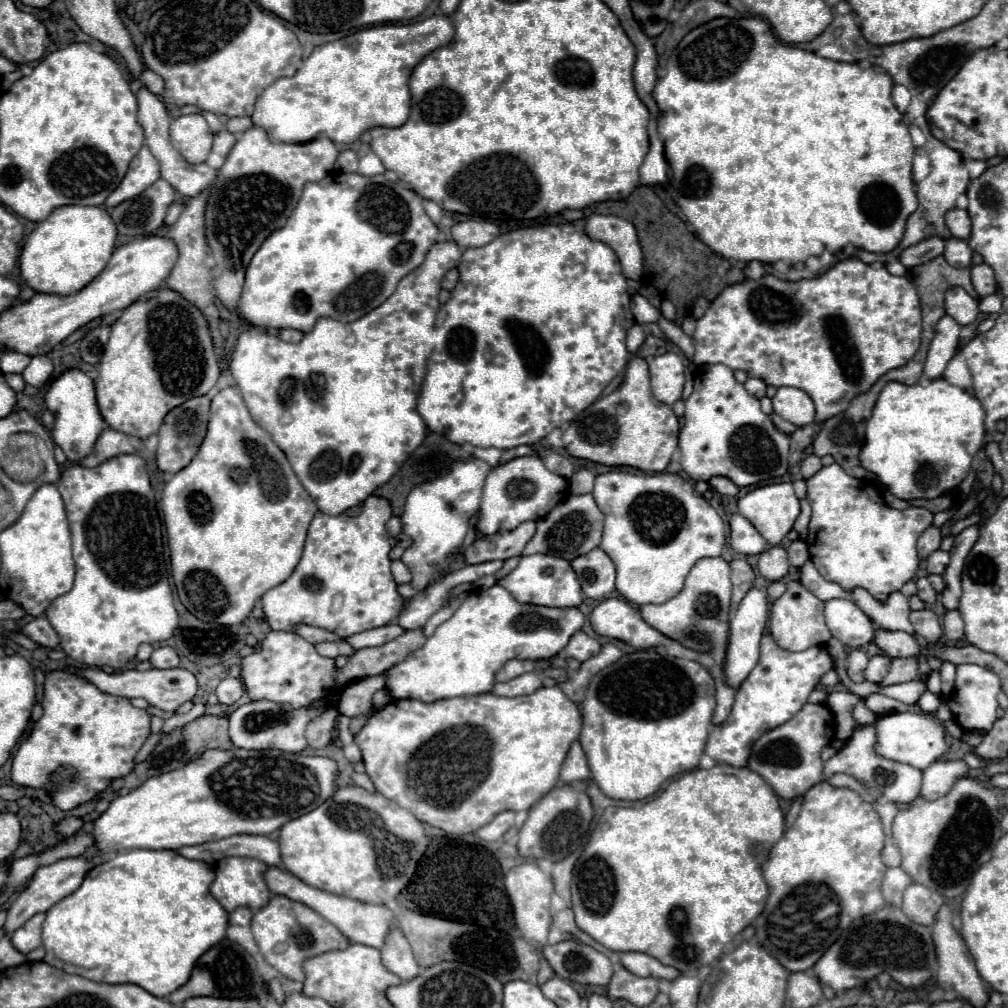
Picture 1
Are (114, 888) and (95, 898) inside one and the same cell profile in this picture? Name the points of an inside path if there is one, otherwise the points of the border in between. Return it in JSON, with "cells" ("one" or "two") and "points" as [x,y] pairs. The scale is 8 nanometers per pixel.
{"cells":"one","points":[[102,887]]}

